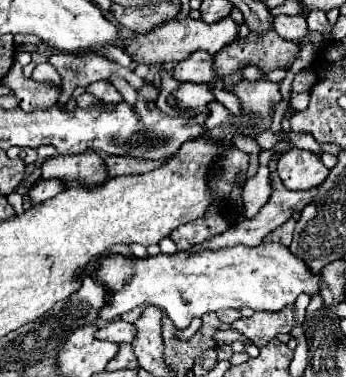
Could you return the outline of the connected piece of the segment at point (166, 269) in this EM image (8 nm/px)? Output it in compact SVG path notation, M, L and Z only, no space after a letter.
M260 243L256 247L236 245L236 247L218 249L218 251L200 251L190 255L186 251L178 251L174 255L156 255L156 257L134 259L134 261L122 255L116 255L102 261L102 265L96 271L96 279L102 281L102 285L110 291L110 299L112 299L112 303L100 311L100 319L112 321L138 305L156 305L168 313L168 317L178 329L186 329L194 317L202 317L204 313L220 311L220 309L250 307L254 311L276 313L292 305L300 293L316 295L320 291L320 281L322 281L318 273L312 273L306 267L306 263L302 263L302 259L292 255L290 249L280 243Z

